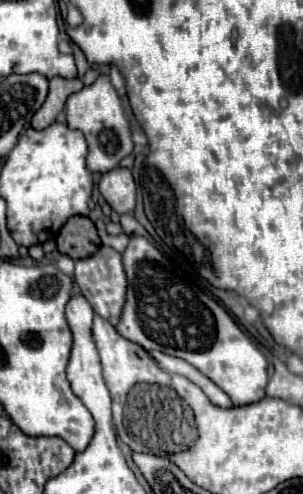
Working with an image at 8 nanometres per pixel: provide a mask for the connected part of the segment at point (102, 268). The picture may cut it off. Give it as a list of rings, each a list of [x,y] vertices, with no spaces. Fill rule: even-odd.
[[[101,247],[93,257],[77,259],[75,261],[75,279],[81,287],[81,293],[91,303],[93,311],[97,315],[101,315],[103,319],[107,319],[109,323],[117,325],[117,319],[119,319],[123,303],[125,303],[125,287],[127,287],[123,263],[121,263],[121,253],[117,253],[111,247]]]

